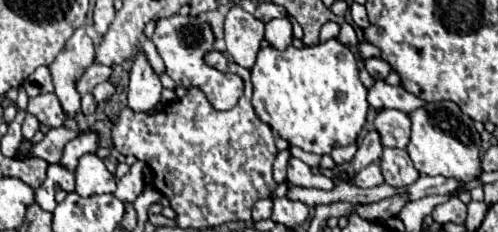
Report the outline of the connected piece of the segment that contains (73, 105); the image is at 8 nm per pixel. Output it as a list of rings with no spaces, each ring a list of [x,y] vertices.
[[[82,26],[72,34],[56,60],[48,66],[54,78],[54,94],[58,96],[68,118],[74,118],[80,110],[80,92],[76,90],[76,82],[92,62],[94,44],[86,34],[86,28]]]

